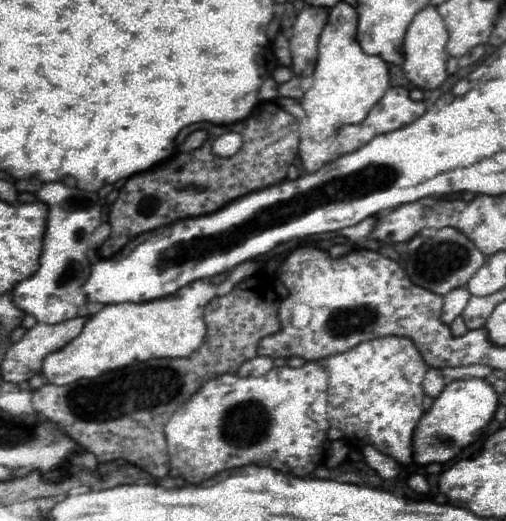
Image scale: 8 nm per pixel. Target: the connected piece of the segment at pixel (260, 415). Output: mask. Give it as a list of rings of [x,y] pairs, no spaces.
[[[306,362],[302,368],[272,368],[258,378],[242,378],[238,374],[222,374],[208,380],[188,402],[184,402],[164,426],[170,476],[184,478],[187,484],[200,484],[228,468],[244,464],[264,464],[280,472],[308,476],[322,454],[322,444],[328,434],[328,372],[320,362]]]

